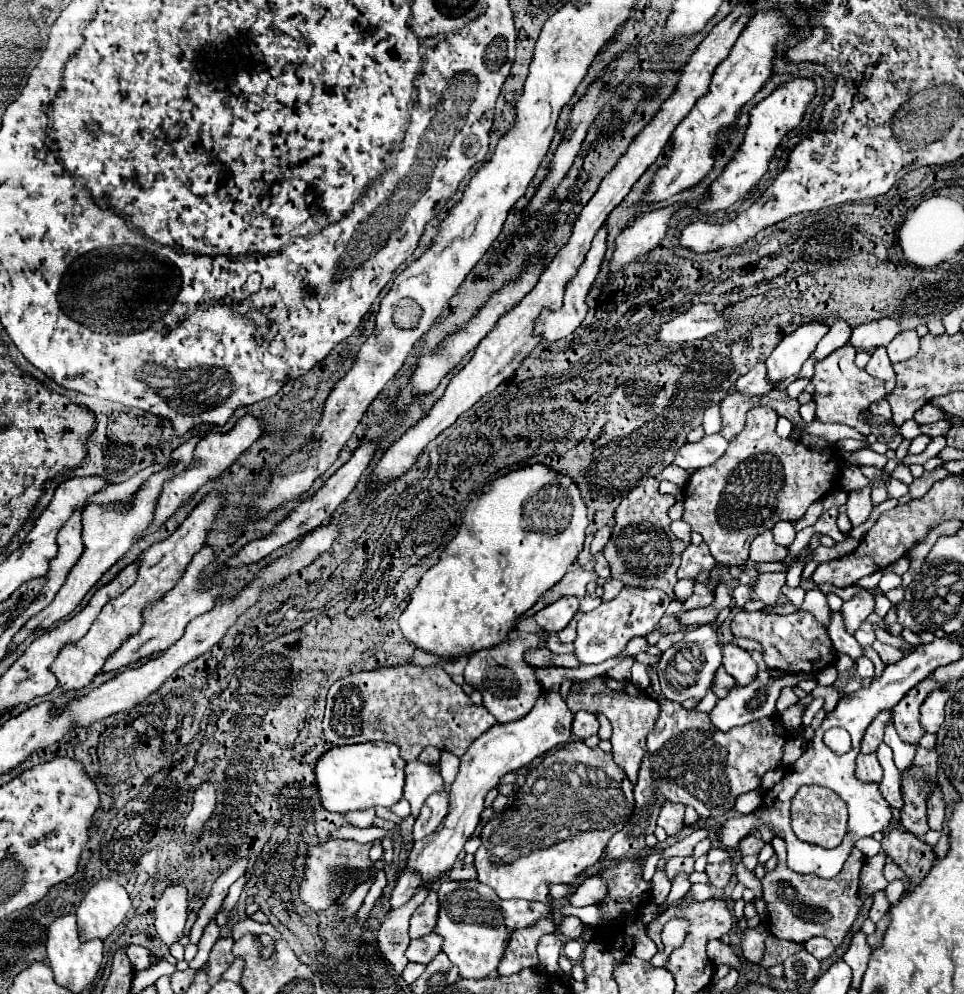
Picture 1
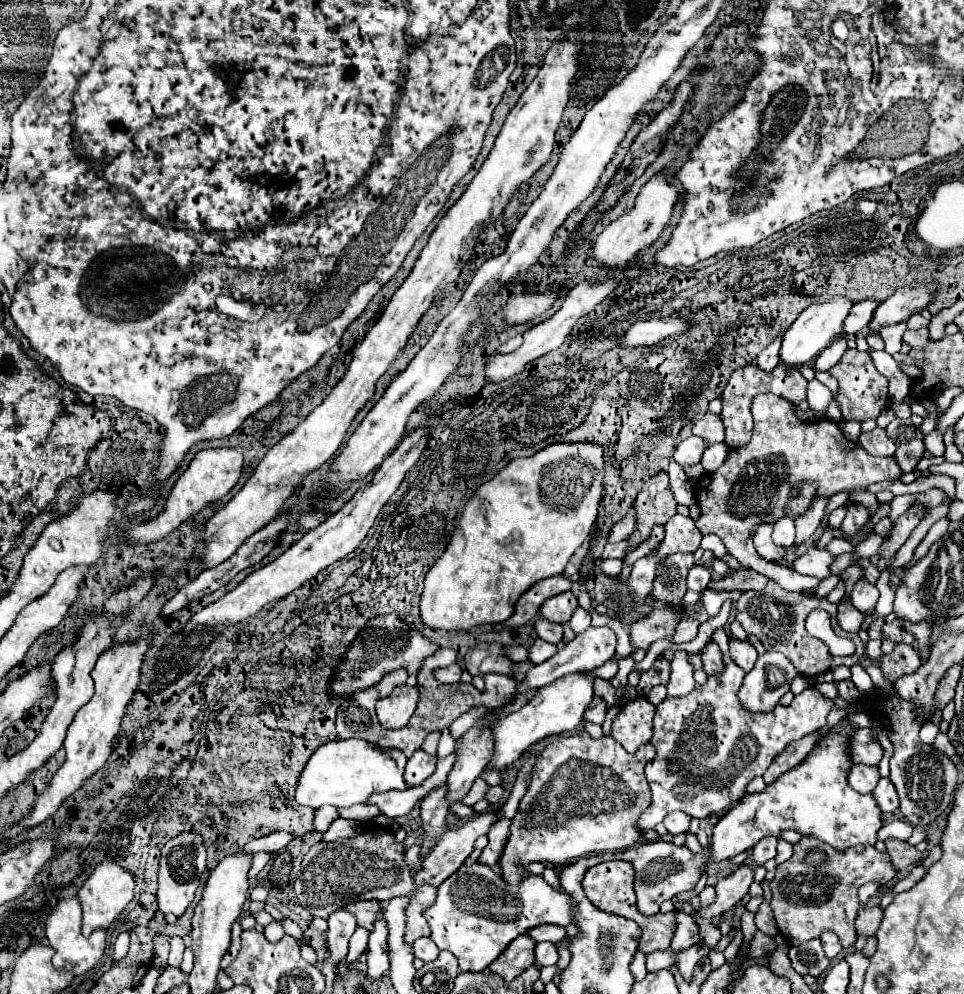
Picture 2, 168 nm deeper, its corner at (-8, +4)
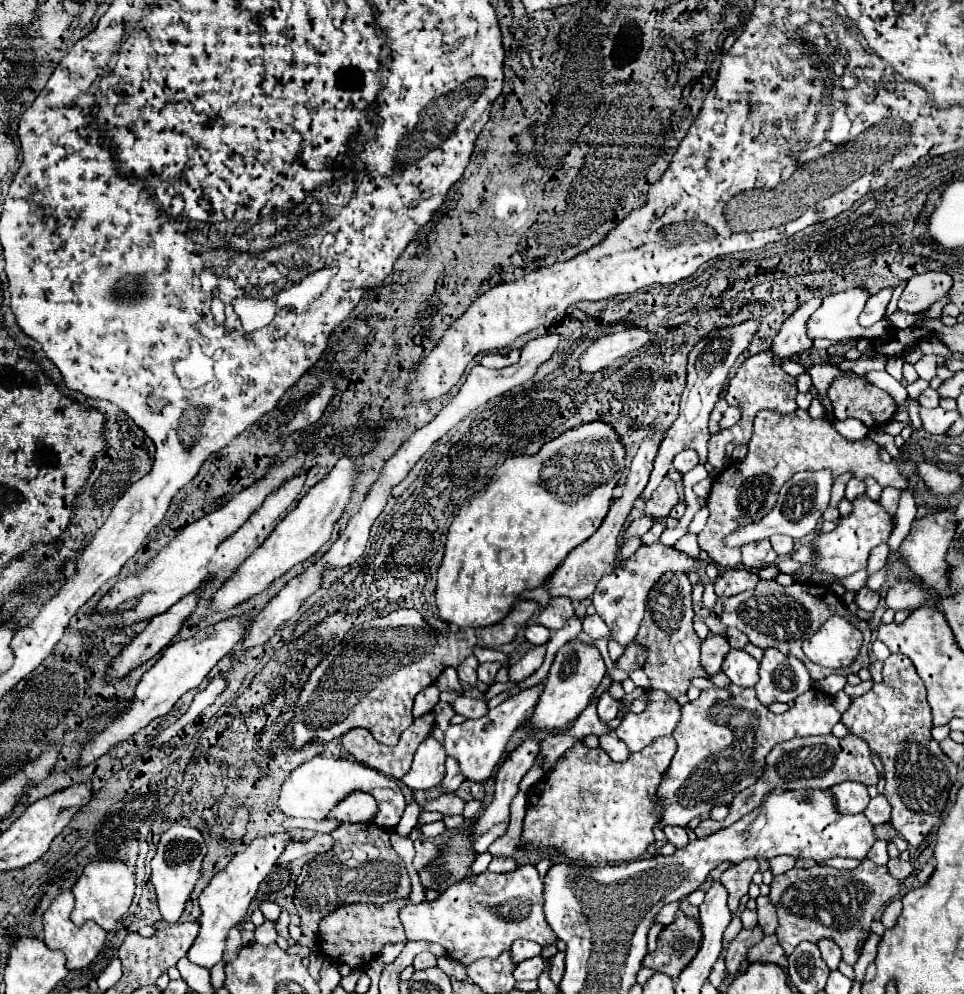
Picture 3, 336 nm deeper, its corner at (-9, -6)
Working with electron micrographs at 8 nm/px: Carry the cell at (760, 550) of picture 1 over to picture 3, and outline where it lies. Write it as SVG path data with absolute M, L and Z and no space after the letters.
M759 540L755 544L747 544L741 548L741 562L747 568L763 568L763 566L771 566L775 562L777 554L773 552L769 540Z

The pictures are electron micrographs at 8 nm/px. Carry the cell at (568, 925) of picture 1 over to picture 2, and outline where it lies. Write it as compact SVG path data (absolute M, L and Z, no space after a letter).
M544 924L544 926L538 926L534 930L528 930L530 936L536 940L536 942L562 942L566 938L566 928L564 926L556 926L556 924Z

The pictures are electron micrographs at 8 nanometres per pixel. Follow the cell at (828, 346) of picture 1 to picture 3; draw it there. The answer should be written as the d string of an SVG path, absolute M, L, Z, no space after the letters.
M883 288L881 292L873 294L867 300L865 310L859 316L859 324L867 328L867 326L873 326L875 322L879 322L885 316L885 310L887 310L887 304L891 300L891 294L893 294L893 288Z

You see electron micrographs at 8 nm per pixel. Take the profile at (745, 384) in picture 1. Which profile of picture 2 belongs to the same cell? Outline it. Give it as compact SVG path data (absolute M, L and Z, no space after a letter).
M778 336L768 348L764 348L760 352L760 356L756 358L756 366L762 370L762 372L772 372L778 364L778 346L780 346L780 340L782 336Z

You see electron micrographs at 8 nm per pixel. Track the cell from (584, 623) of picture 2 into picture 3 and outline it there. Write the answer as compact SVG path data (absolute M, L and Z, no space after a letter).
M597 614L587 616L587 618L583 620L583 632L585 632L585 634L589 634L593 640L609 638L609 634L611 634L609 626L607 626L607 624L603 622L603 618L601 618L601 616L597 616Z

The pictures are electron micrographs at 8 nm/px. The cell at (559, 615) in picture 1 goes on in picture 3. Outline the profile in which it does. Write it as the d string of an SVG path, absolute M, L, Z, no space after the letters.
M559 596L559 598L551 598L549 606L541 610L539 614L539 624L543 624L549 630L559 630L565 626L565 620L573 616L573 606L571 600Z

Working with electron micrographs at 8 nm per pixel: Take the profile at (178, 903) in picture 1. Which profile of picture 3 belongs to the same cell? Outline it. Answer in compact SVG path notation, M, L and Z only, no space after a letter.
M171 826L167 832L161 834L157 854L151 860L151 868L153 868L151 882L153 882L155 892L157 892L161 916L167 922L177 922L181 918L185 902L189 900L191 890L199 878L199 870L201 870L201 862L205 858L205 852L207 852L207 846L205 846L203 836L197 828Z

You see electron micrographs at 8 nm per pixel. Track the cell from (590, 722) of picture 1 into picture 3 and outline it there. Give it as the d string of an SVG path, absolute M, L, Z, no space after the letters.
M603 692L599 696L599 702L597 702L597 714L601 720L613 720L619 712L619 702L615 698L611 698L609 692Z

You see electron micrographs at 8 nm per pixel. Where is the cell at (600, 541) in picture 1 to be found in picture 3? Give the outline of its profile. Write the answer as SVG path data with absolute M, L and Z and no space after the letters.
M641 516L641 518L637 518L637 520L633 520L633 522L629 524L627 536L643 536L651 526L653 526L653 518Z

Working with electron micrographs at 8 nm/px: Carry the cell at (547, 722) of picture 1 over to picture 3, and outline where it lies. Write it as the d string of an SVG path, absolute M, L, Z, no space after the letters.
M579 638L565 642L555 654L555 660L551 664L551 670L549 670L549 676L545 682L545 690L535 706L533 716L529 718L531 730L551 732L551 730L569 728L579 718L579 714L587 708L591 694L595 692L595 688L599 686L599 682L605 676L605 670L607 670L605 662L603 662L603 656L597 646L585 644Z

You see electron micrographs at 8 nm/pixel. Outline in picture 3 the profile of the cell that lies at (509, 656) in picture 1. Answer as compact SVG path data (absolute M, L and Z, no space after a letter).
M467 656L465 662L461 662L461 664L457 666L459 680L475 686L475 684L477 684L477 666L479 666L479 662L475 660L475 656Z

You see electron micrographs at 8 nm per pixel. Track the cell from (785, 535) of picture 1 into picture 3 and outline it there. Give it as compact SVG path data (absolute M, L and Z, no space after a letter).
M775 534L769 538L771 540L771 546L773 550L779 554L779 556L787 556L793 552L793 540L789 536L781 536L781 534Z

